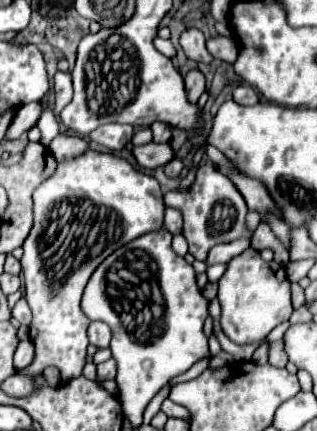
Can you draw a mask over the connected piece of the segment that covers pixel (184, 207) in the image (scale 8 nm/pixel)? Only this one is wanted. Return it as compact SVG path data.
M212 164L198 168L198 176L194 178L190 188L186 188L186 190L176 188L172 192L166 192L164 202L168 208L176 208L182 212L182 216L184 216L184 232L182 234L188 240L190 254L196 260L206 260L208 250L216 244L232 242L238 238L252 240L252 234L246 226L248 206L246 206L242 194L234 186L234 182L230 178L226 178L224 174L220 174Z

